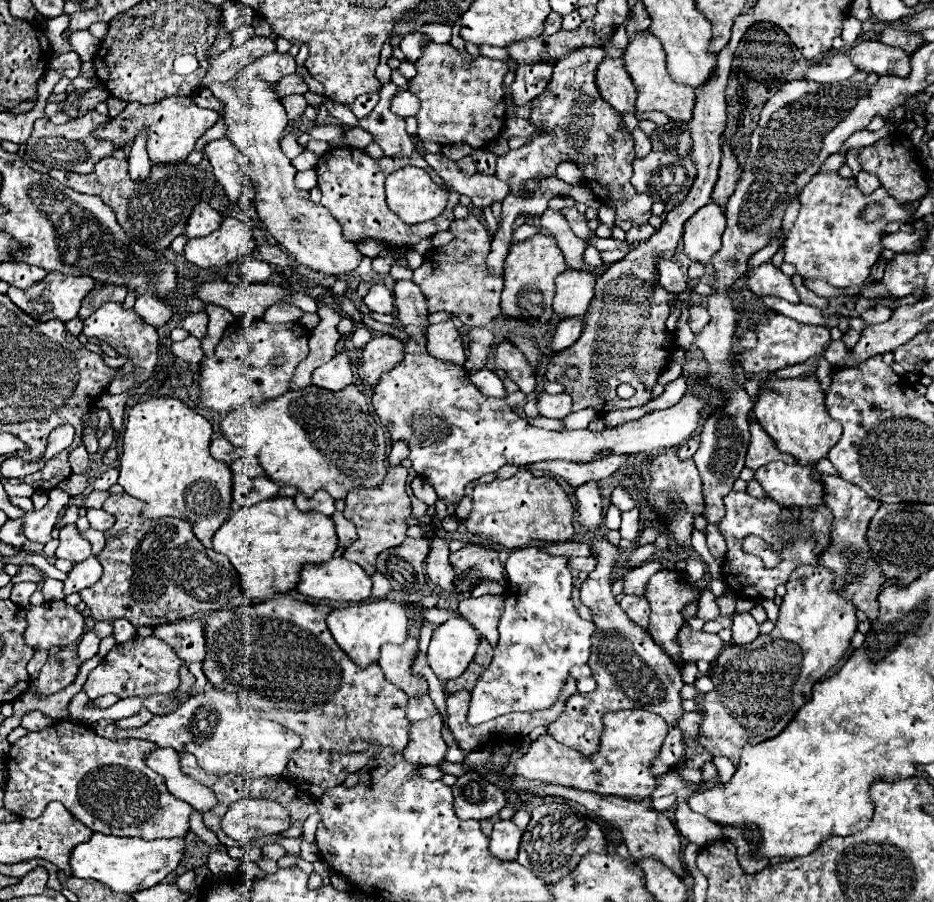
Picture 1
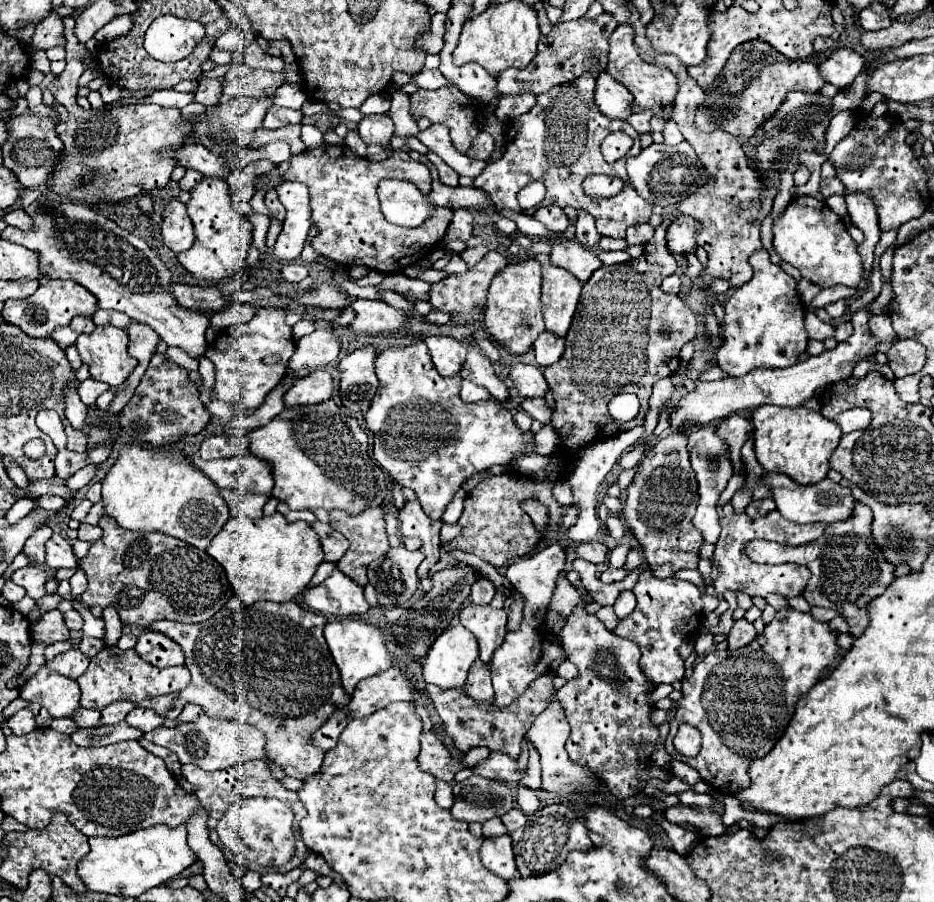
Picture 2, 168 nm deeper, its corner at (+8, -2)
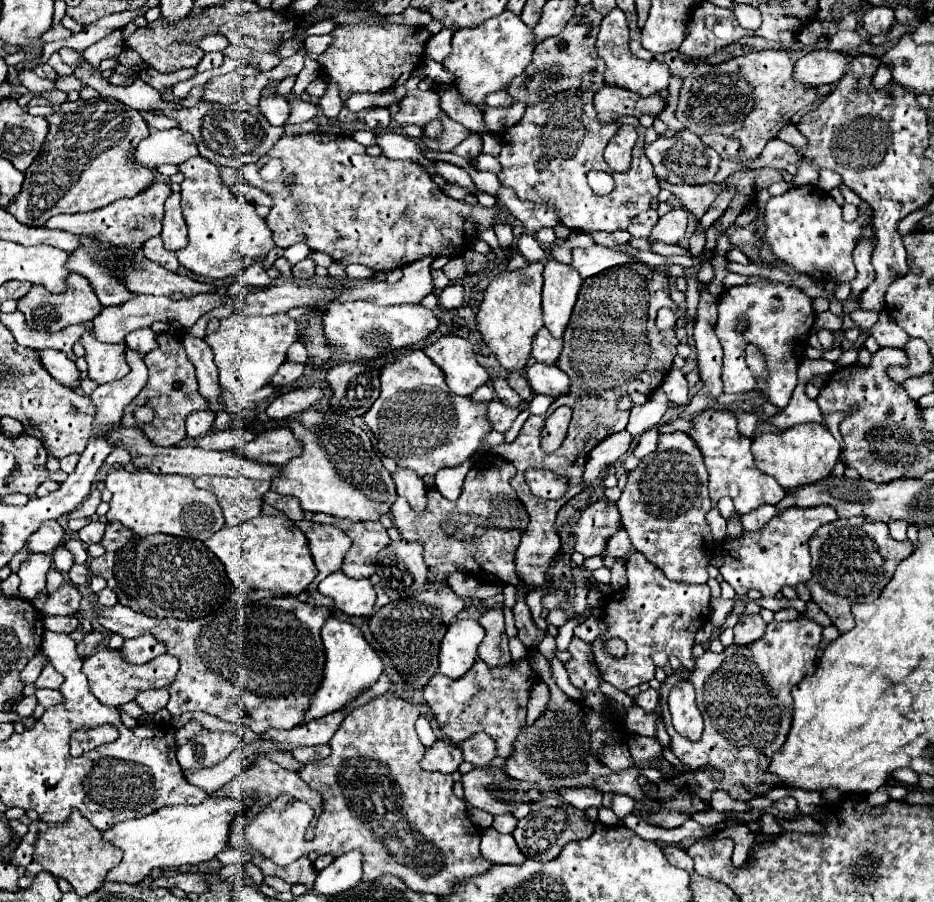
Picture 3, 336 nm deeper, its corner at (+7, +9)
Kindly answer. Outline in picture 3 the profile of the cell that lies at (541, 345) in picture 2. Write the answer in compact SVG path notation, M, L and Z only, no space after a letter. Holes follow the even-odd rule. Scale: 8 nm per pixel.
M541 328L537 332L537 336L533 338L533 350L531 356L537 362L545 362L545 364L555 364L559 354L563 350L563 340L557 340L551 336L551 332L547 332L545 328Z

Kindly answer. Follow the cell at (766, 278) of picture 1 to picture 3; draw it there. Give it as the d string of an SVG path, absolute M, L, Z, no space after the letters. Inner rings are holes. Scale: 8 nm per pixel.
M757 280L743 286L733 286L721 294L719 300L719 318L717 318L717 338L723 346L723 390L725 392L747 392L751 390L751 372L745 364L745 346L755 344L767 358L771 376L765 382L765 394L769 402L779 408L789 404L789 396L797 386L795 366L805 358L807 340L815 324L815 312L811 298L801 292L797 286L783 282ZM745 320L745 328L737 330L739 322Z

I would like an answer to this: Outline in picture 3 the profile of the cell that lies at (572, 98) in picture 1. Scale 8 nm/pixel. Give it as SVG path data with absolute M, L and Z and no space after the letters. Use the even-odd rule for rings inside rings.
M577 88L569 92L559 92L557 96L549 96L549 100L529 106L523 118L501 136L503 148L499 154L499 162L503 168L497 174L499 182L507 188L513 188L519 200L551 204L557 210L561 222L573 230L627 230L629 222L637 214L651 208L651 202L657 198L661 188L653 174L653 166L644 153L645 130L635 118L639 138L632 150L631 167L625 173L612 173L616 186L611 194L593 194L585 176L589 170L607 172L603 148L617 132L617 128L619 122L605 124L597 118L591 90Z

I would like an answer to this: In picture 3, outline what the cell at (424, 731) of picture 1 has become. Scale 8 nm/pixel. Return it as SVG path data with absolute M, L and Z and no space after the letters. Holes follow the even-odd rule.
M435 740L431 748L425 750L421 768L429 772L443 772L443 774L453 774L457 772L459 764L463 762L463 752L445 740Z

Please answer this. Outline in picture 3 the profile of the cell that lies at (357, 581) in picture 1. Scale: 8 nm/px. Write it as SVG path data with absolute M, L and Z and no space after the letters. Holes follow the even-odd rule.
M341 570L329 574L319 584L319 592L329 596L333 604L349 616L371 616L375 604L375 590L367 578L355 580Z

